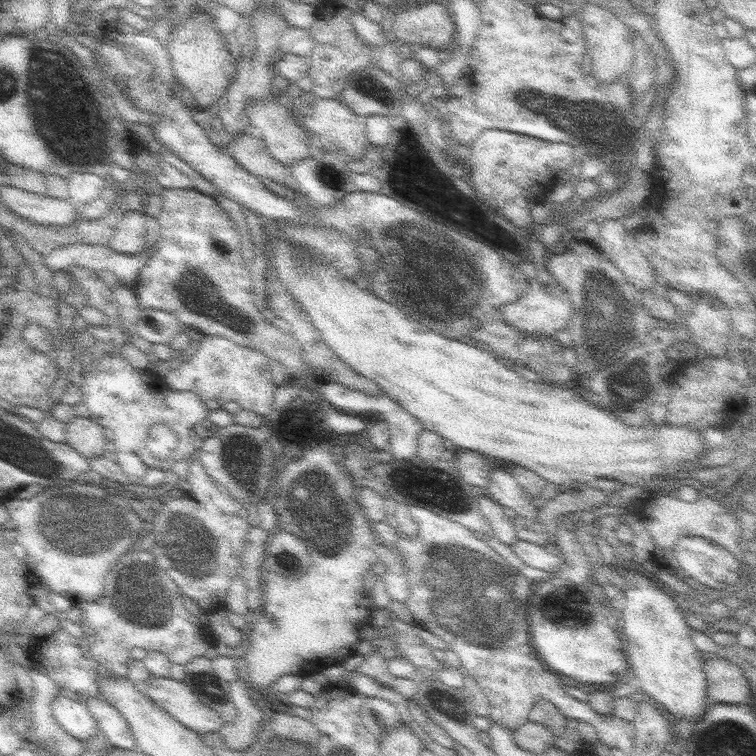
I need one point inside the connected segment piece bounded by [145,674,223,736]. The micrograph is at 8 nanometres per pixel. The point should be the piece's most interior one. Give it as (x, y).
(174, 697)

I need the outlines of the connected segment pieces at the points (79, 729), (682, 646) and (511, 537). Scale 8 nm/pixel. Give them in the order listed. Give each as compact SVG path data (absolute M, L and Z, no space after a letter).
M57 694L53 700L53 716L75 740L89 740L99 730L93 712L89 712L85 704L73 702L63 694Z
M623 572L621 574L623 580L623 592L625 592L625 608L623 608L623 628L625 628L625 640L627 640L627 658L635 670L635 678L641 682L643 692L655 702L661 704L671 716L675 716L675 722L699 722L703 720L707 708L709 708L709 700L707 700L707 690L705 690L705 670L703 670L703 662L705 662L705 654L701 654L701 650L695 646L695 642L691 640L691 632L693 628L687 626L687 620L679 608L677 596L669 596L665 594L667 588L661 586L657 588L655 582L649 582L647 578L635 574L635 572Z
M481 494L481 496L477 496L477 500L479 500L479 508L481 508L483 516L489 520L489 524L493 528L493 536L503 544L513 546L519 540L517 532L515 532L513 516L489 494Z

